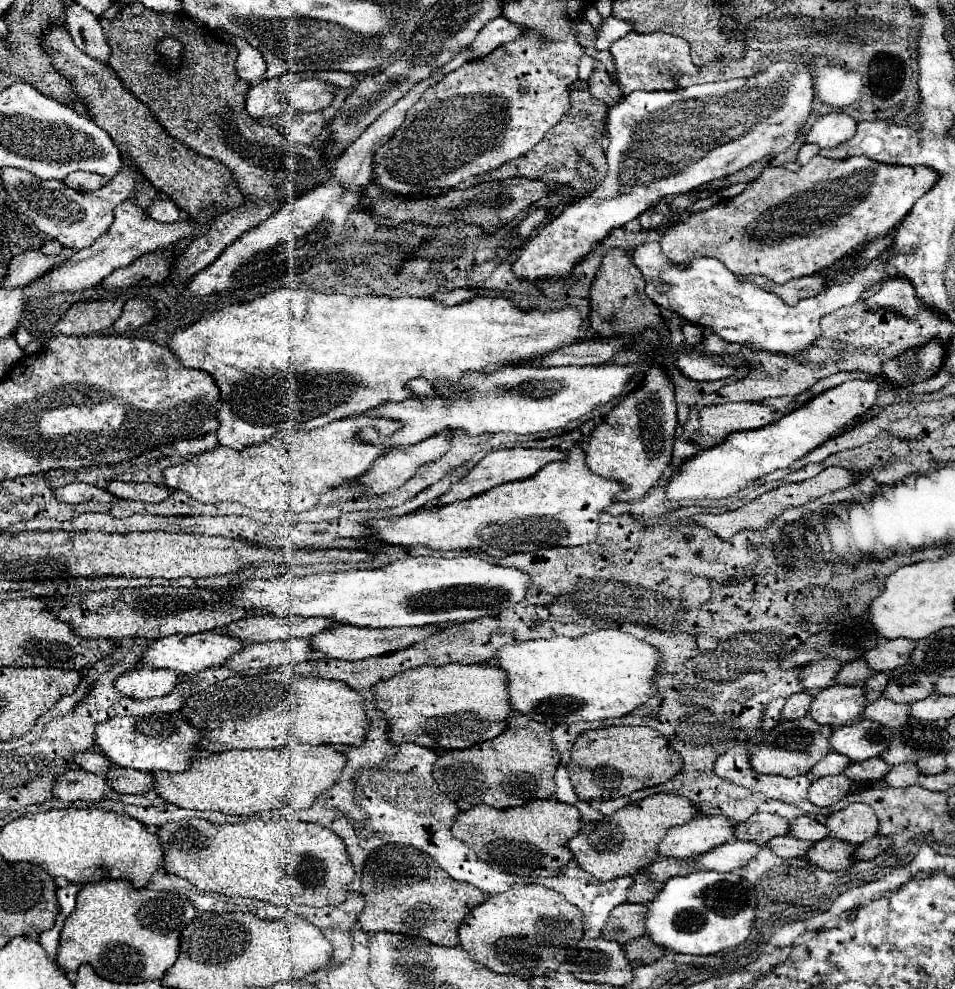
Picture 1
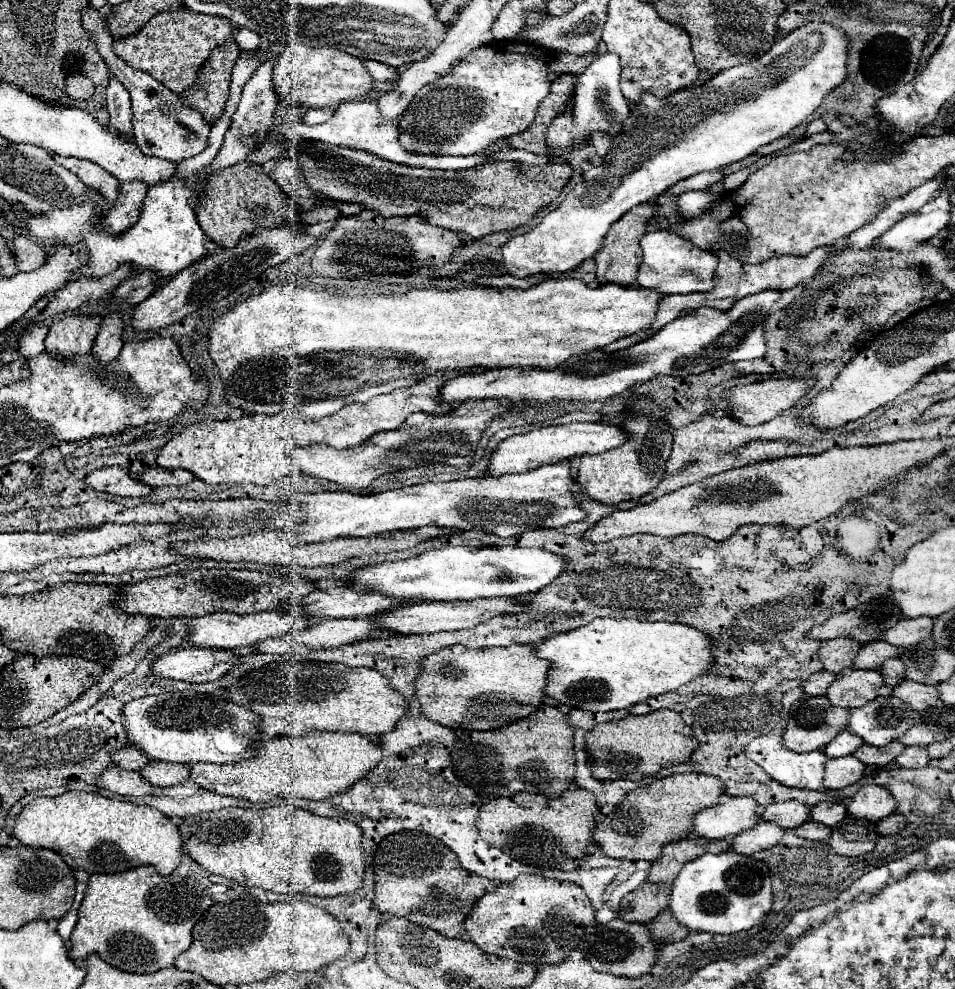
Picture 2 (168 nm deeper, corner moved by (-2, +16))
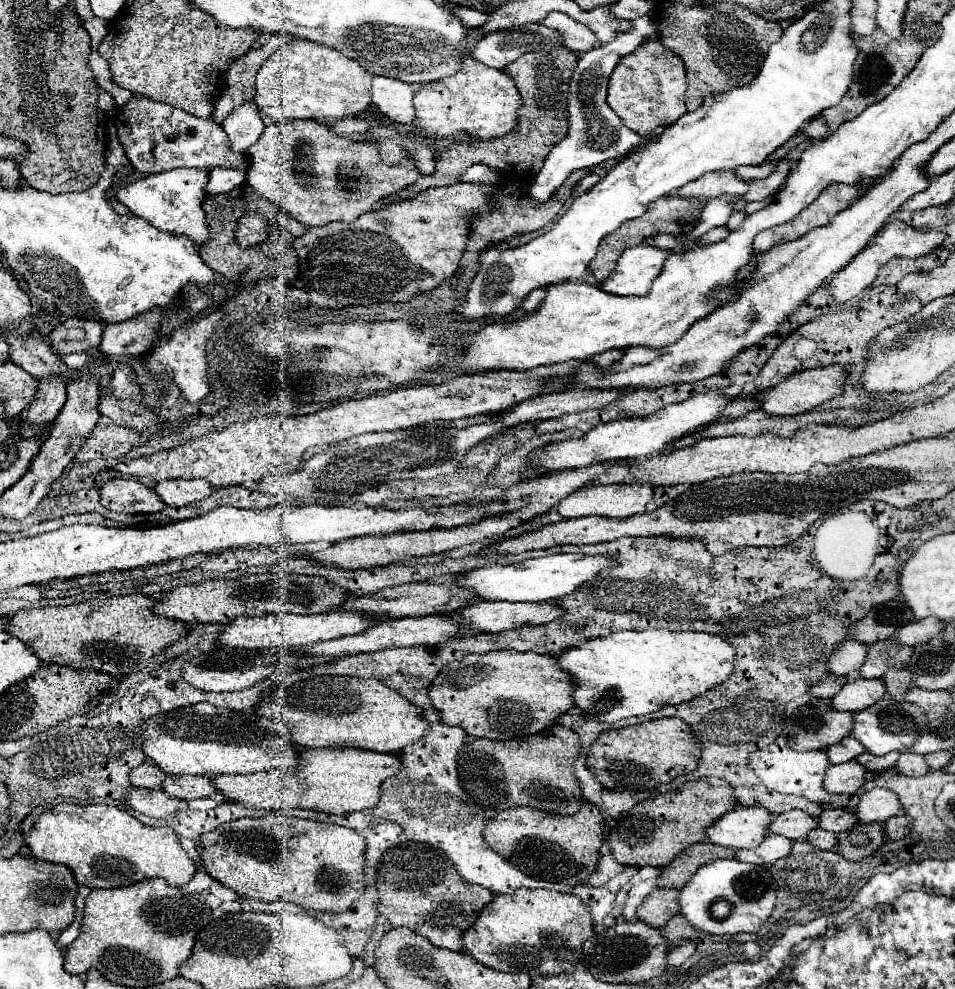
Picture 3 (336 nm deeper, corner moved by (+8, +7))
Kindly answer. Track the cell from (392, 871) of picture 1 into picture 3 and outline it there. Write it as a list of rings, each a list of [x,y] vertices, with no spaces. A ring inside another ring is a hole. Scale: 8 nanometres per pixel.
[[[398,845],[398,851],[382,855],[376,869],[376,891],[376,909],[392,927],[408,927],[436,947],[452,951],[460,951],[462,933],[494,897],[492,891],[466,883],[444,855],[426,845]]]

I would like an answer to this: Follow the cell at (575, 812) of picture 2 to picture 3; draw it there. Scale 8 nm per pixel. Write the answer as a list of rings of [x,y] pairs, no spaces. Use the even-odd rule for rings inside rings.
[[[584,803],[574,815],[552,815],[532,807],[510,807],[498,811],[484,827],[484,841],[490,849],[506,857],[518,871],[564,885],[578,885],[596,869],[602,847],[602,815],[596,805]]]

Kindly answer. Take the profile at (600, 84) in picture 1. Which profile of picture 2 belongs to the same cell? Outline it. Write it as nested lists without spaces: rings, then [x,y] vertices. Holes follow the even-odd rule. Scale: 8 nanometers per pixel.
[[[604,132],[594,134],[594,138],[592,138],[592,146],[594,146],[596,154],[598,154],[600,158],[604,158],[606,152],[608,152],[608,148],[610,148],[610,136],[604,134]]]

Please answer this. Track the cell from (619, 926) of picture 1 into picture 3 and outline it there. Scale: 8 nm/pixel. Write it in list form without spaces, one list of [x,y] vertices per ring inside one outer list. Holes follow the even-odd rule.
[[[656,889],[642,901],[642,905],[636,909],[636,915],[646,925],[660,929],[666,925],[668,919],[672,919],[678,913],[676,899],[678,899],[676,889]]]

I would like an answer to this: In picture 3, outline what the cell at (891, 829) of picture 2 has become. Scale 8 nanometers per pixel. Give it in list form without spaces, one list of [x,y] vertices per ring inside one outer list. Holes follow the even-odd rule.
[[[898,815],[898,817],[890,817],[882,825],[882,829],[884,829],[884,833],[886,833],[888,839],[902,839],[902,837],[906,837],[910,833],[910,825],[912,825],[910,817]]]

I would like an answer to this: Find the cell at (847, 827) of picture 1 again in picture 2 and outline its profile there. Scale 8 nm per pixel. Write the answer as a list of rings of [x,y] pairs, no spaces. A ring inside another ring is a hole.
[[[862,786],[848,802],[848,814],[868,822],[878,822],[894,812],[896,798],[882,786]]]

